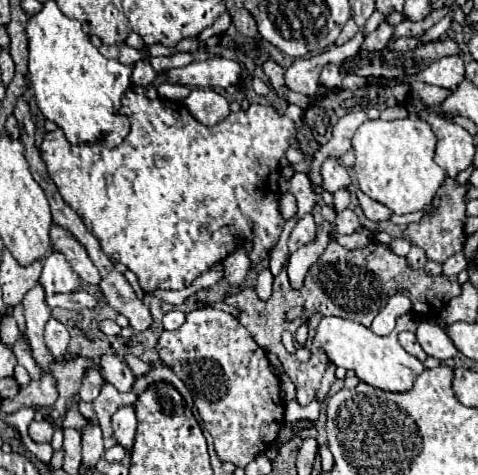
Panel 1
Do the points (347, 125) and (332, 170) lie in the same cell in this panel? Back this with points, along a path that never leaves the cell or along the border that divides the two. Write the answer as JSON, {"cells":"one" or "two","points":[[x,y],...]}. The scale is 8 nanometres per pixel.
{"cells":"two","points":[[322,185],[322,177],[319,170],[320,166],[325,162],[325,159],[328,159],[329,157],[340,158]]}

